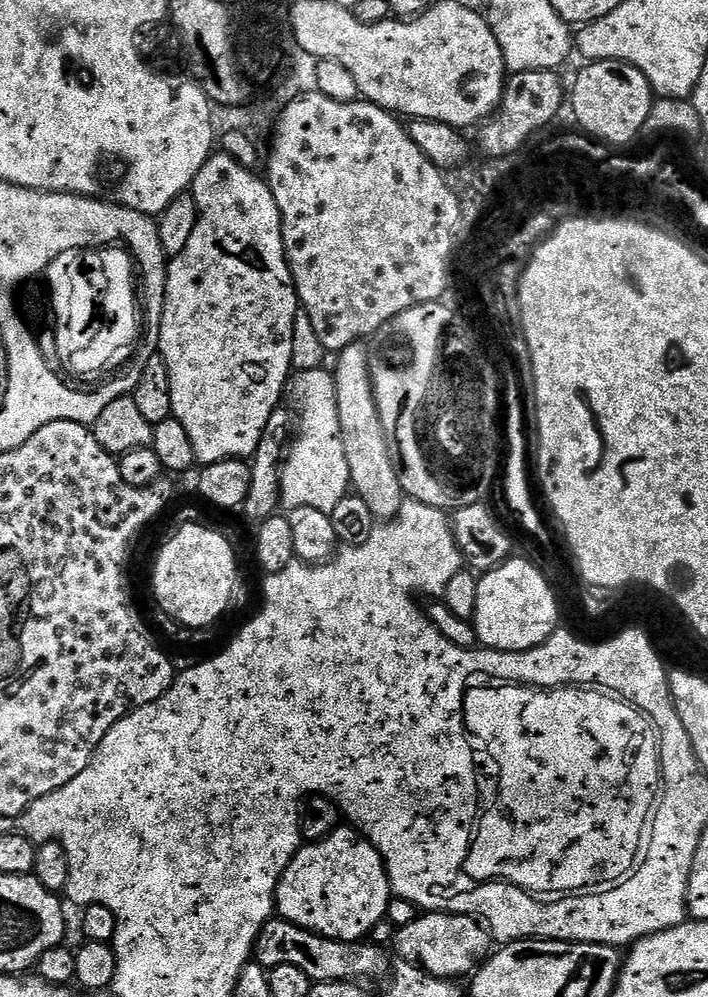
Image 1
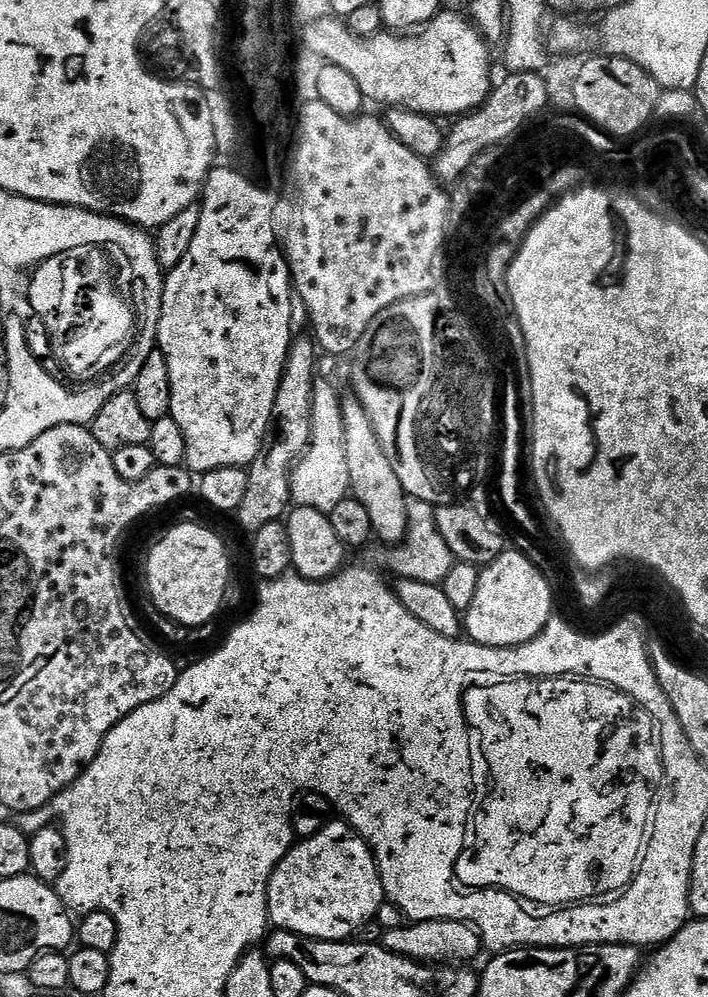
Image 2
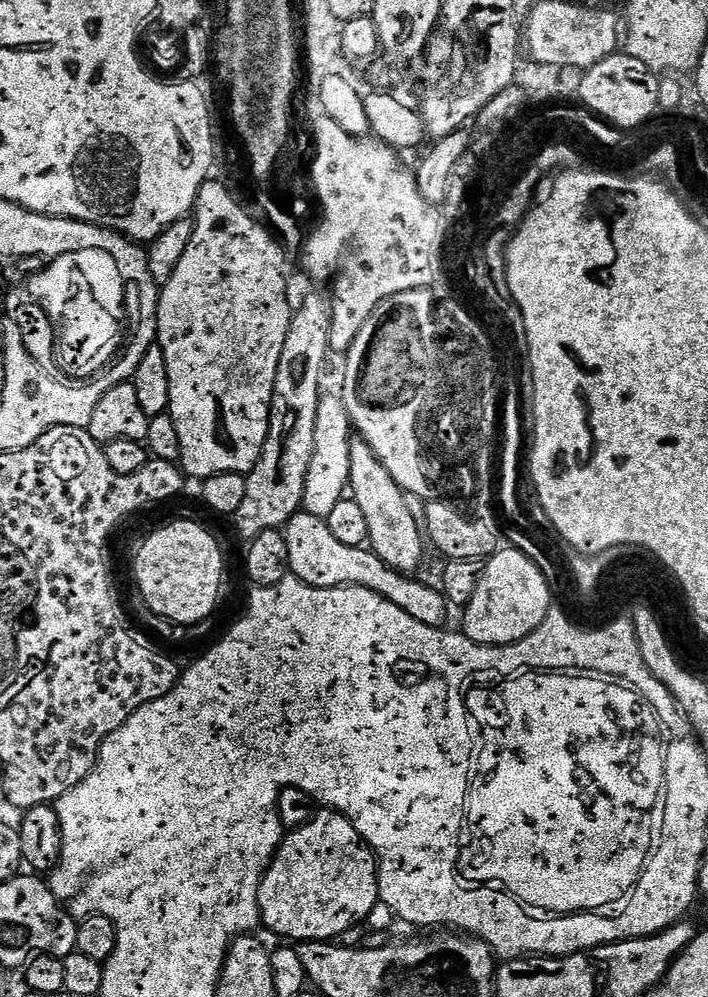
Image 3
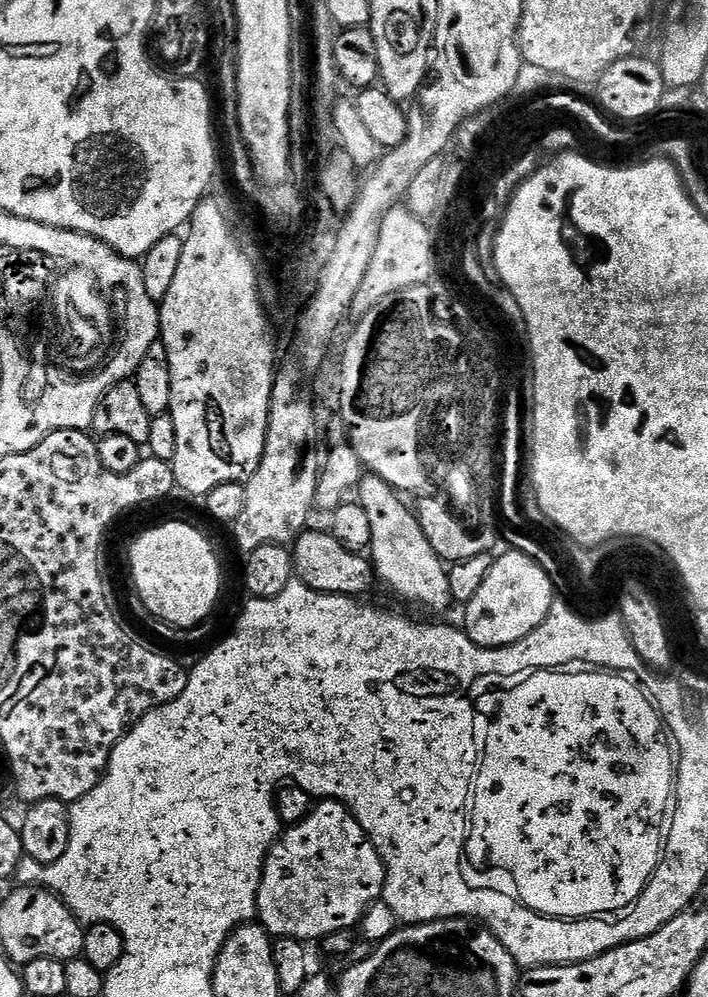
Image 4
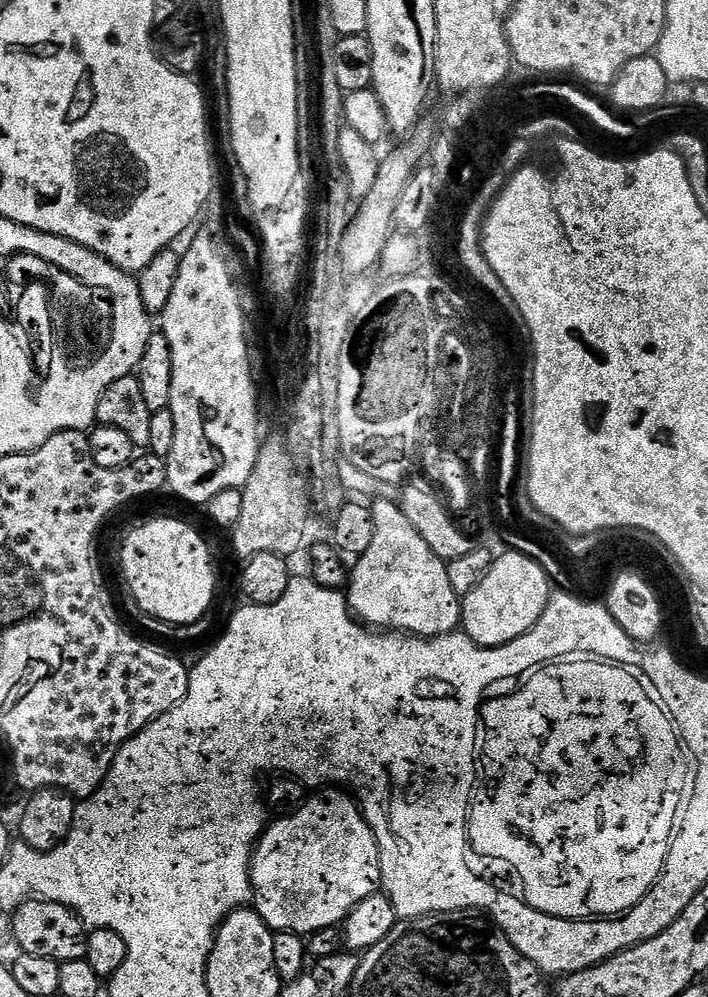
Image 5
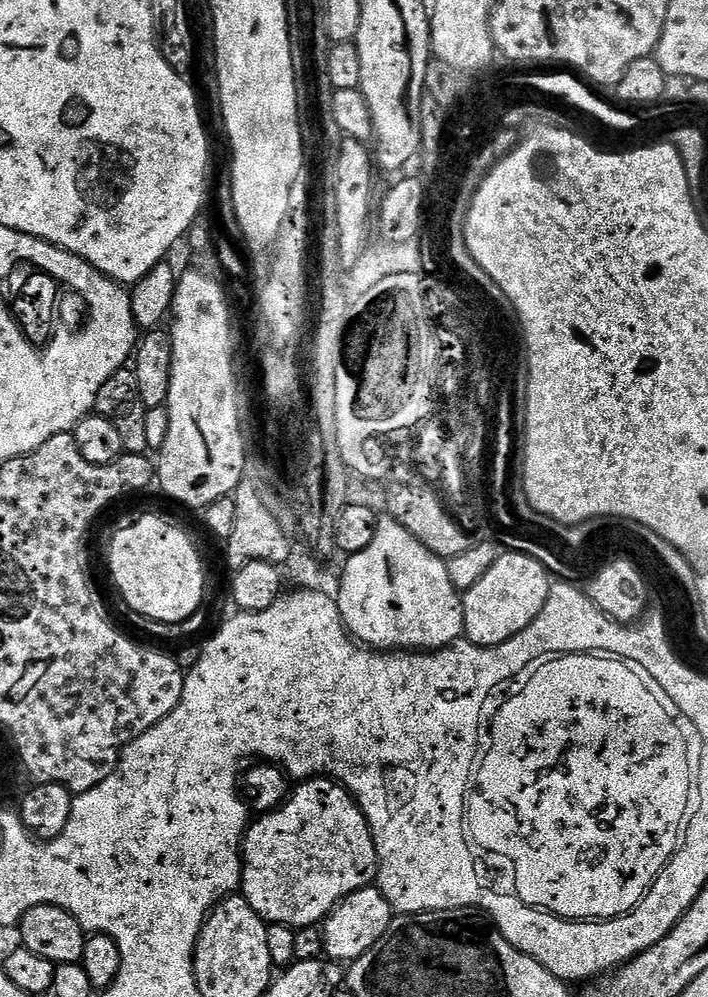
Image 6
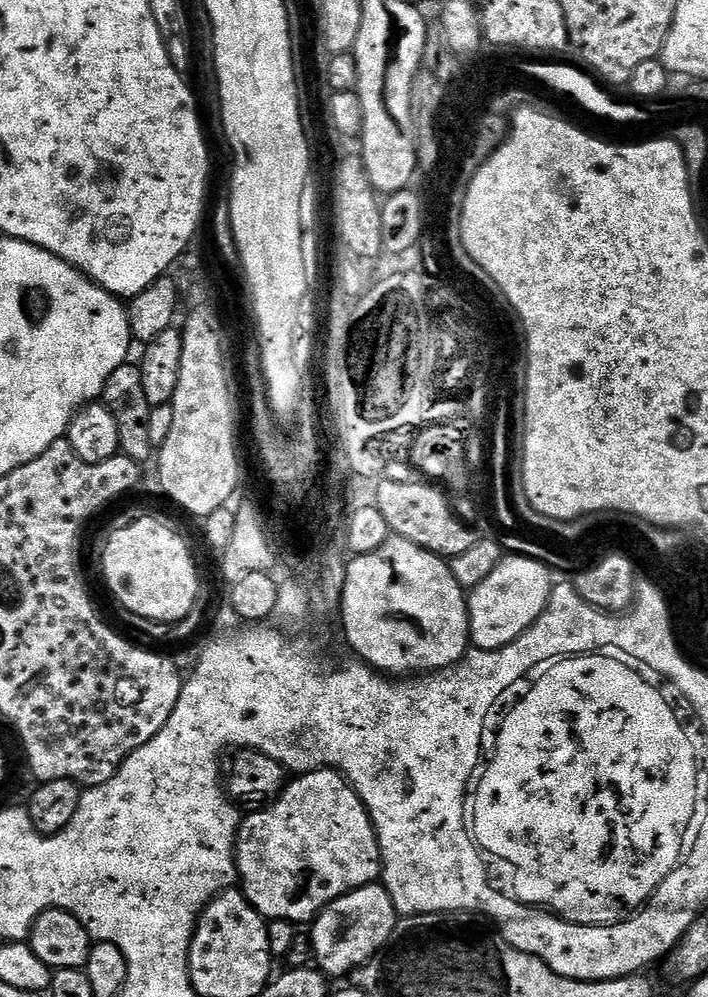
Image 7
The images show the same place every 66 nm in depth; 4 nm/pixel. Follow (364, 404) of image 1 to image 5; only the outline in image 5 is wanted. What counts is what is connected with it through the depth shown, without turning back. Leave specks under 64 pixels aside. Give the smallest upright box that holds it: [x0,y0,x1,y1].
[346,499,462,638]

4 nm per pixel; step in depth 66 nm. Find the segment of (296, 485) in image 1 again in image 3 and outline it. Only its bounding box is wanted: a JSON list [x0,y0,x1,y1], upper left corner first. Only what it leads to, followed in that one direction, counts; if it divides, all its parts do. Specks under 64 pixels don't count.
[303,393,352,519]

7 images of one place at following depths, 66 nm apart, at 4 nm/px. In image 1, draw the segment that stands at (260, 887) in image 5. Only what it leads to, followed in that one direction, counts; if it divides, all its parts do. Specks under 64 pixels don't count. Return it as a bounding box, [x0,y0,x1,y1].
[276,826,394,942]

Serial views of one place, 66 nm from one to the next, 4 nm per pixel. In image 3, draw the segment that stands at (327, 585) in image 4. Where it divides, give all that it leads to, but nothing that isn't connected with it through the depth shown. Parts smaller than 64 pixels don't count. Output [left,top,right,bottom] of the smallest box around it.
[284,510,450,628]

